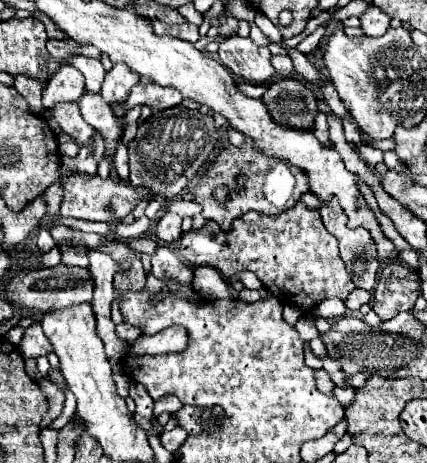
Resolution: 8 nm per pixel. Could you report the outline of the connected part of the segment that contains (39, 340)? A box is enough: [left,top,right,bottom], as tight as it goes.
[18,321,52,357]

